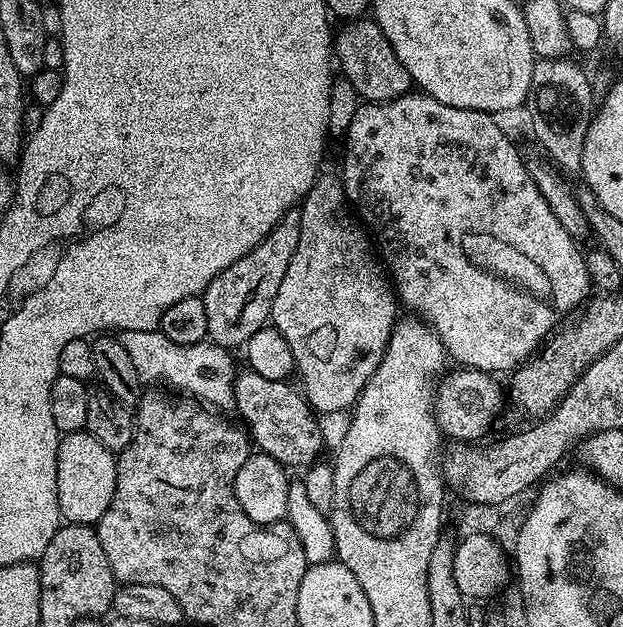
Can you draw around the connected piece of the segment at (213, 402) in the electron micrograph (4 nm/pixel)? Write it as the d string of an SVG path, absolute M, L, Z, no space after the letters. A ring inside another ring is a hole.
M160 329L122 330L119 337L123 348L127 348L127 356L131 356L131 364L135 364L137 375L140 376L142 383L161 384L157 382L166 382L170 386L170 388L168 387L170 391L182 390L185 393L182 395L188 396L198 403L208 404L213 408L221 408L217 406L232 407L234 405L235 392L233 391L234 370L232 358L234 355L228 349L222 349L210 340L193 344L177 344L174 340L165 339L165 335Z

